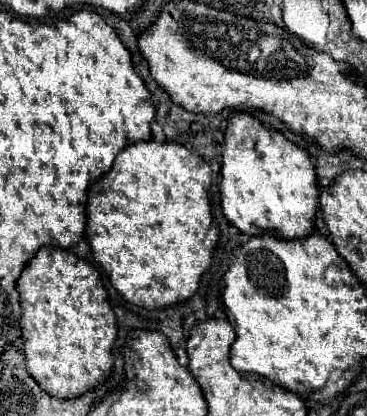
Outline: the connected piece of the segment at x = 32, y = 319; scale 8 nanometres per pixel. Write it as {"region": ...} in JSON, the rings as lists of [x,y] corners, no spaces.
{"region":[[[41,247],[35,257],[25,265],[19,277],[19,303],[21,303],[21,337],[27,373],[53,397],[69,399],[102,385],[113,376],[111,347],[117,337],[115,313],[107,301],[99,269],[79,259],[75,253],[61,247]]]}

